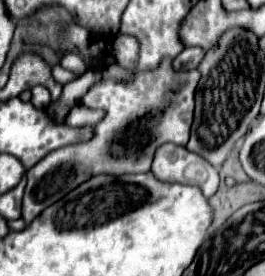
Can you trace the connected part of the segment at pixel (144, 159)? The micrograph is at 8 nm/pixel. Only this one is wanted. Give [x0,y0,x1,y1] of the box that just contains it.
[22,35,200,225]

